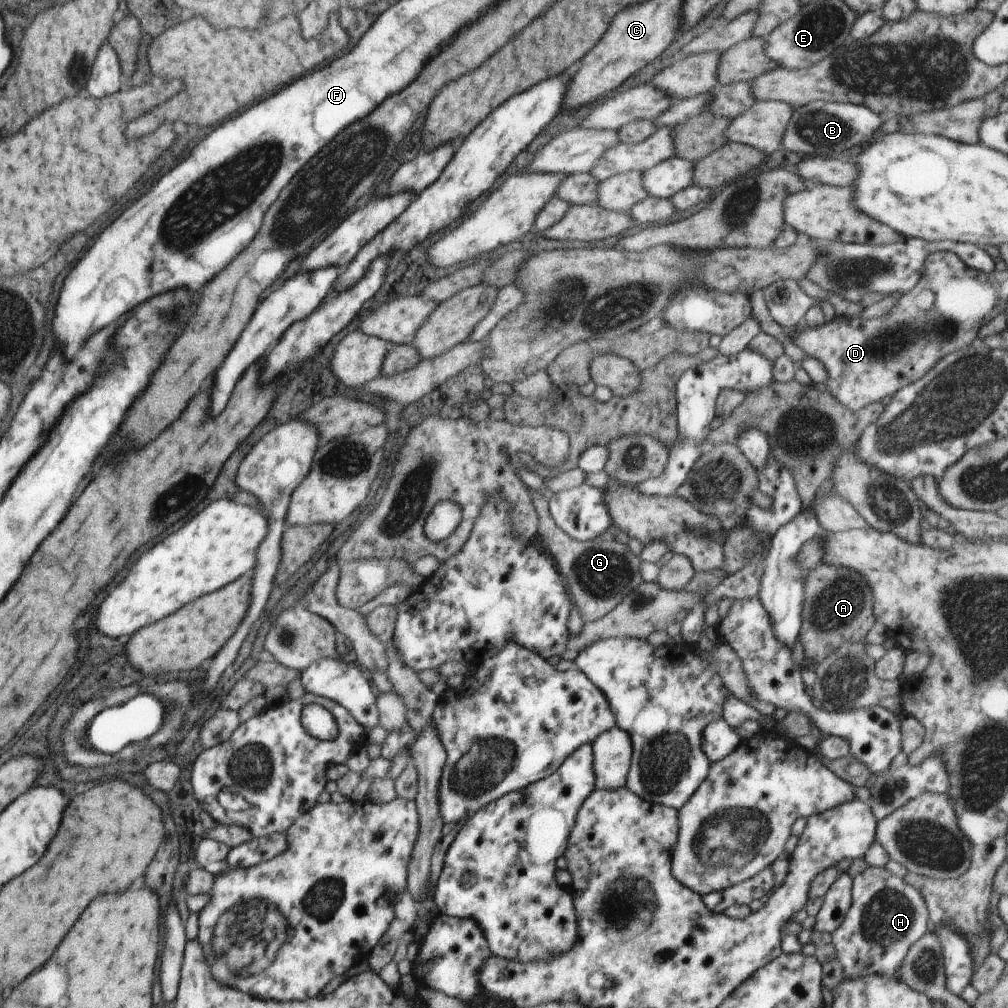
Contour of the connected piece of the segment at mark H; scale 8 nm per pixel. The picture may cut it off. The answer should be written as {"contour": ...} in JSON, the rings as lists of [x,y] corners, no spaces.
{"contour":[[[869,867],[853,879],[852,900],[844,921],[832,932],[832,944],[836,949],[836,959],[840,962],[844,977],[854,980],[868,974],[880,974],[888,978],[898,978],[902,962],[908,954],[910,946],[918,942],[931,927],[930,912],[924,896],[916,890],[916,886],[898,878],[885,867]]]}

